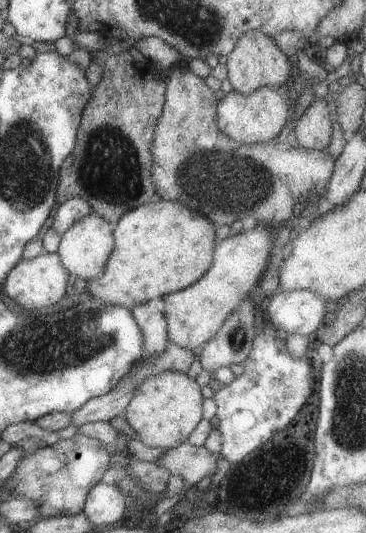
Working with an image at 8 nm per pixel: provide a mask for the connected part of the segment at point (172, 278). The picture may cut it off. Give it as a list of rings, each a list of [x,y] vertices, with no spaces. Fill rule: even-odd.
[[[160,199],[127,211],[112,230],[114,247],[104,265],[104,273],[85,283],[86,295],[100,299],[105,304],[127,307],[130,310],[134,305],[147,303],[154,297],[164,297],[196,283],[212,265],[212,253],[217,244],[214,241],[214,229],[216,228],[210,227],[208,219],[204,219],[204,215],[184,205],[180,207],[178,201]]]

